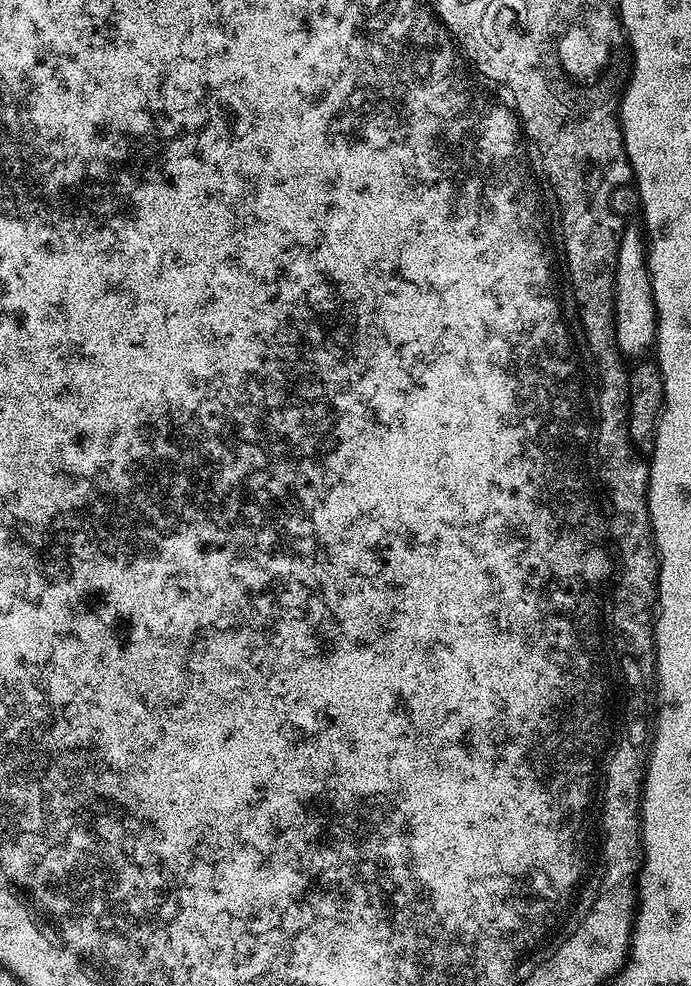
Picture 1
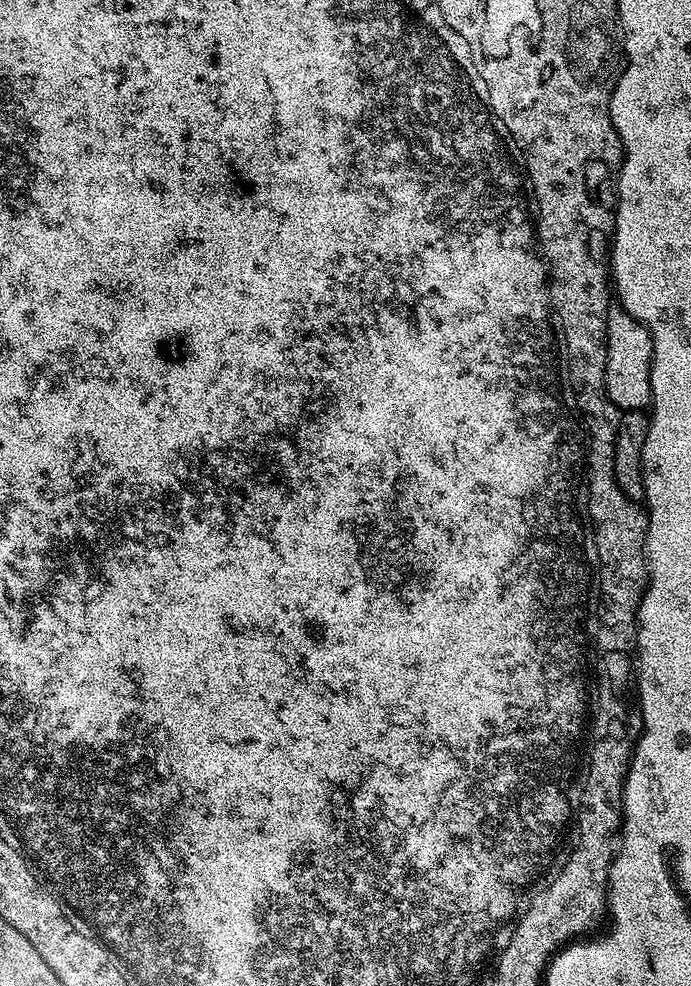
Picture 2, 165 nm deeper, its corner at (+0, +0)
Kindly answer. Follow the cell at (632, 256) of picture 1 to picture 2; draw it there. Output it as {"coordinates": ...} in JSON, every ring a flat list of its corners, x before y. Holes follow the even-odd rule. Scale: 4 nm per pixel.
{"coordinates":[[609,307,606,318,606,374,604,385,610,402,621,412,638,412,647,409,652,402,652,335,648,327,638,322,622,307]]}

